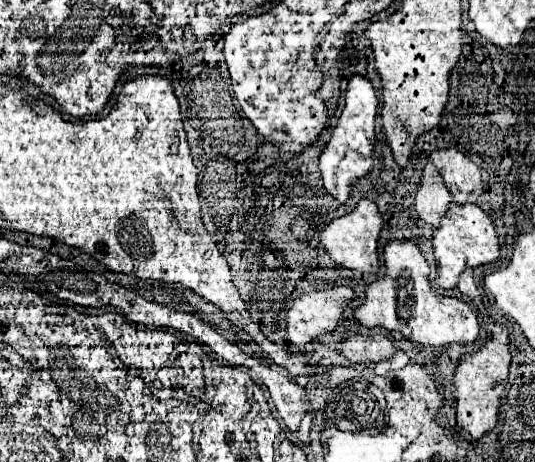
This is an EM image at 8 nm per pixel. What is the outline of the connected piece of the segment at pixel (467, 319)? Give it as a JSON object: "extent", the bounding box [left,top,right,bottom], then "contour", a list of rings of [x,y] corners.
{"extent":[353,241,479,345],"contour":[[[389,241],[383,249],[385,277],[373,281],[365,289],[365,299],[353,309],[355,319],[365,327],[383,327],[397,331],[405,339],[423,345],[447,345],[447,343],[471,343],[479,335],[479,323],[471,307],[457,297],[441,295],[429,281],[429,265],[419,247],[409,241]]]}

